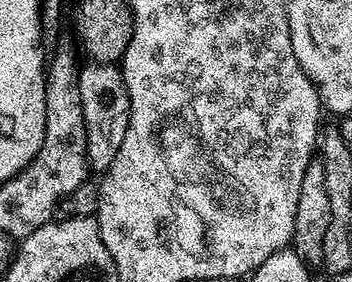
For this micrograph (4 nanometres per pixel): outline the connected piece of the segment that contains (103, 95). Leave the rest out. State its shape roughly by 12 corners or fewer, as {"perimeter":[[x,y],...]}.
{"perimeter":[[114,63],[78,70],[91,170],[110,168],[130,122]]}

